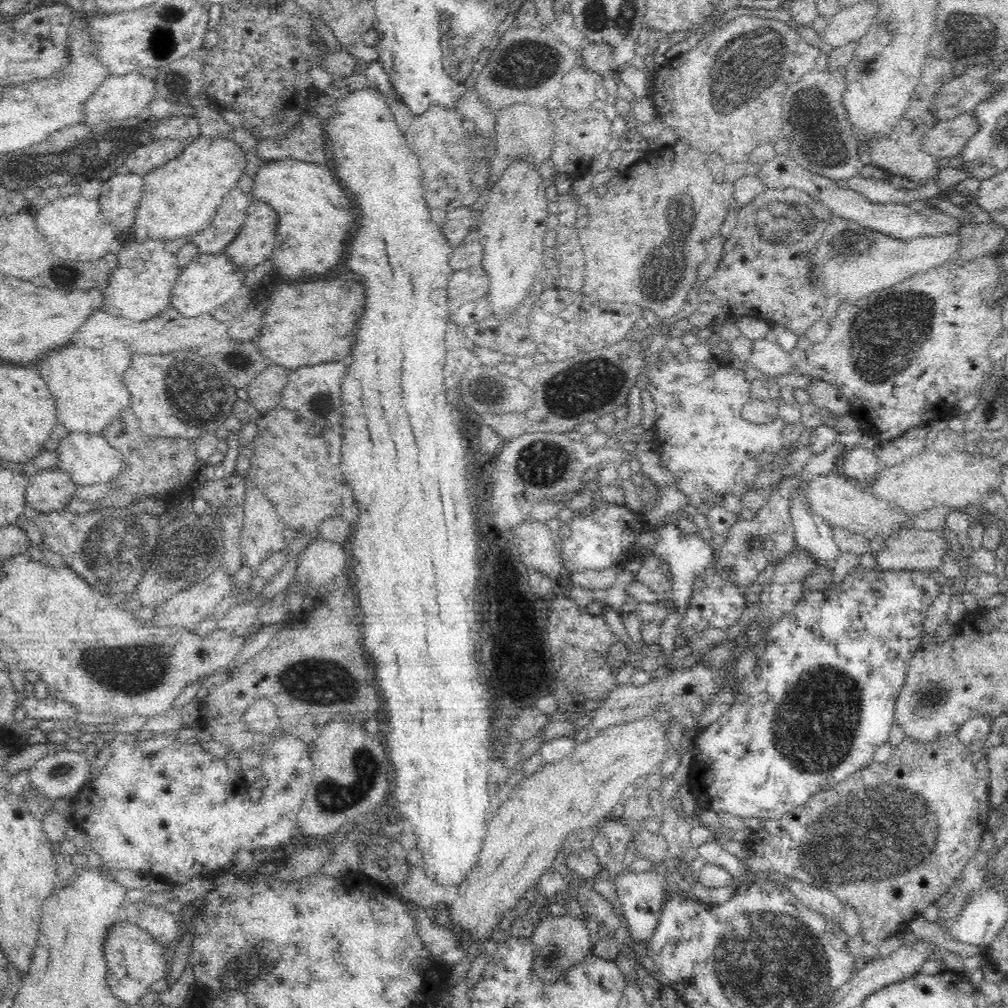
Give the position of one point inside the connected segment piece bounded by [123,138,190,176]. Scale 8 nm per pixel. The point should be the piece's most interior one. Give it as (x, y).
(155, 153)

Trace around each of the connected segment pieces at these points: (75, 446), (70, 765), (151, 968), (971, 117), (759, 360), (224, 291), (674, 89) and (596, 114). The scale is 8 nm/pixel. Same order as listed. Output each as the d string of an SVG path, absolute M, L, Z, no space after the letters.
M70 434L68 438L60 440L58 454L59 462L56 468L68 472L77 485L106 484L114 480L116 476L122 475L122 472L128 468L121 451L98 434Z
M61 748L54 754L46 754L44 758L37 760L36 764L29 770L28 787L33 788L34 792L51 801L57 798L75 796L91 778L90 766L92 759L91 754L62 750Z
M122 920L113 924L103 940L103 949L107 962L107 985L112 994L128 1005L135 1005L150 992L150 986L170 971L171 948L158 944L152 935Z
M972 111L954 119L939 120L924 136L923 148L937 159L955 157L978 132L979 123Z
M767 339L754 340L751 361L754 367L761 370L764 377L769 379L772 376L795 374L795 360L778 342L770 342Z
M224 252L218 254L200 253L178 274L176 284L172 288L170 306L185 317L196 318L196 316L214 312L230 298L247 292L243 285L243 277L246 272L238 272L234 266L236 264L232 263Z
M740 15L728 23L716 28L714 32L710 32L698 42L691 50L676 55L666 62L654 74L654 78L650 85L653 100L657 114L668 127L672 127L678 134L678 139L688 141L693 148L702 151L704 154L718 153L727 163L748 161L748 158L759 145L781 141L784 138L782 120L782 102L785 100L787 88L799 82L802 76L813 71L826 71L828 67L827 49L820 49L812 44L808 44L808 40L802 39L797 31L794 31L789 25L776 19L759 18L756 16Z
M560 107L551 112L552 123L557 127L557 142L548 161L556 165L556 172L569 178L582 177L589 170L588 164L593 156L604 154L611 145L612 129L610 120L602 110L588 108L588 110L574 112Z

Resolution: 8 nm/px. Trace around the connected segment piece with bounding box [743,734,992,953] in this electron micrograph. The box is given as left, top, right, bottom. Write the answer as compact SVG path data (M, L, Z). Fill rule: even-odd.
M958 734L940 736L934 742L918 742L905 736L904 740L893 748L890 760L880 764L872 761L858 772L852 773L852 776L848 776L848 780L812 794L804 804L792 808L782 818L764 820L764 828L761 828L760 831L749 830L748 842L747 840L743 842L749 852L749 857L744 860L744 865L748 866L751 872L754 870L778 871L778 873L784 873L795 880L832 891L844 904L853 907L857 912L860 920L859 933L863 936L866 949L870 953L879 947L886 938L897 935L902 923L908 923L916 918L940 896L944 896L946 889L954 884L954 880L958 881L968 860L979 853L982 836L987 832L987 822L992 807L988 798L988 784L990 784L990 780L988 780L986 760L974 762L974 754L968 752L968 749L959 740Z

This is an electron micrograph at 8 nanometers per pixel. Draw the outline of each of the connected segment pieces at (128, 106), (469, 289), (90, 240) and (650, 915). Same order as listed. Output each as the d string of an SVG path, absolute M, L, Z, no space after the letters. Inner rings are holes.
M137 71L106 78L104 84L93 94L86 104L84 124L137 117L155 100L157 87L153 80L145 78Z
M482 265L454 271L448 282L449 297L460 297L466 303L482 298L488 292L488 273Z
M75 196L58 198L52 204L44 206L36 216L36 226L40 228L40 234L44 234L54 255L62 260L80 260L80 262L92 262L108 253L114 253L121 243L118 241L118 233L102 215L98 199L86 199Z
M658 870L628 872L616 874L614 876L614 887L620 902L620 910L626 920L626 926L629 928L631 938L637 942L642 948L648 946L650 938L654 936L656 924L660 920L660 908L666 902L666 894L668 894L668 880L664 878Z

